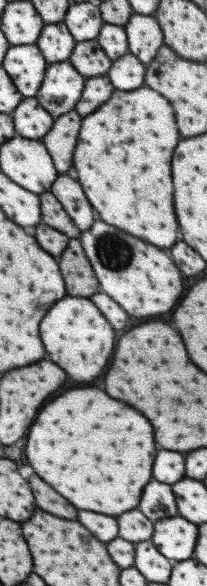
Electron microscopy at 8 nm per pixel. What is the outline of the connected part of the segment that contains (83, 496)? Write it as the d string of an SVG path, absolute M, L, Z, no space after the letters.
M74 388L44 404L28 430L26 440L24 456L36 476L50 484L74 508L106 516L118 516L136 508L142 486L150 478L150 466L156 452L150 422L126 404L108 398L98 388Z

